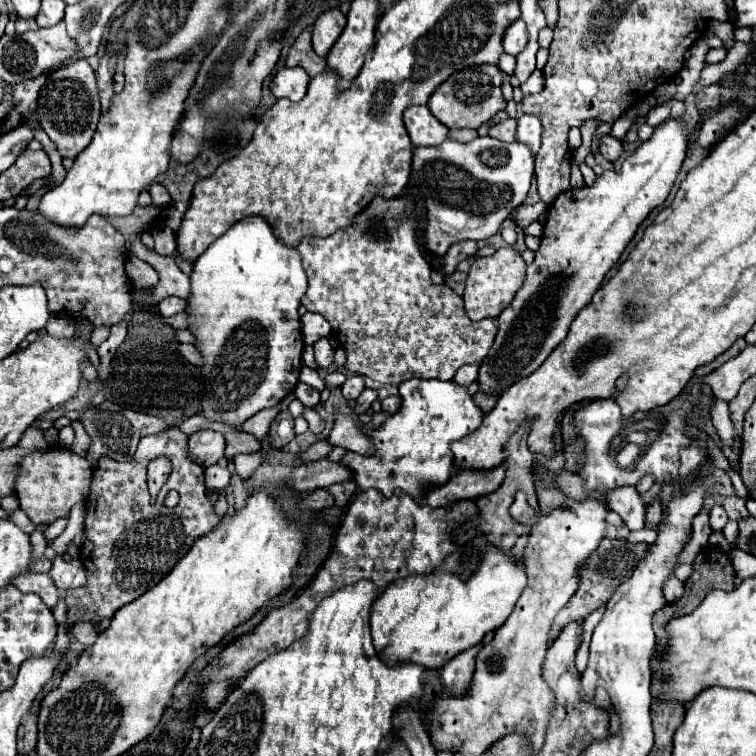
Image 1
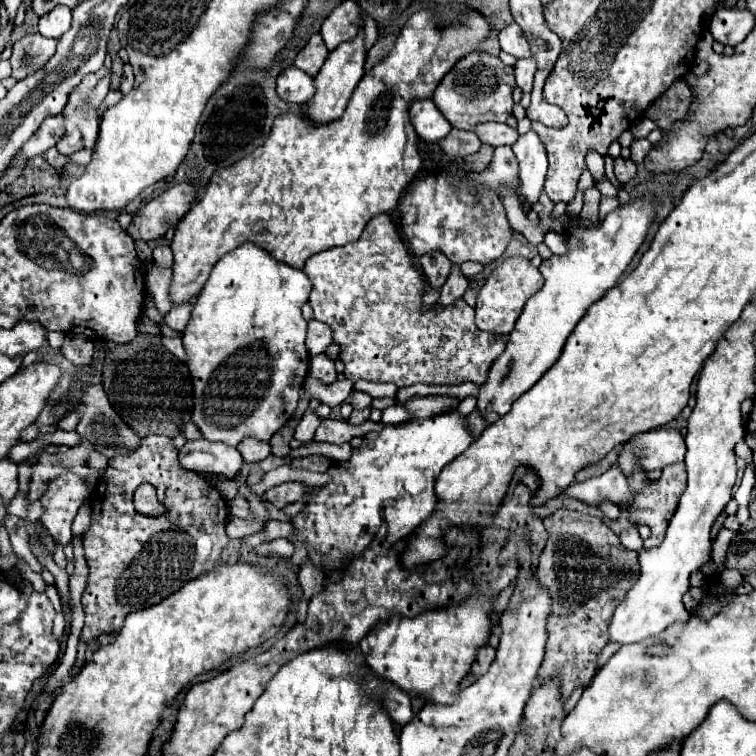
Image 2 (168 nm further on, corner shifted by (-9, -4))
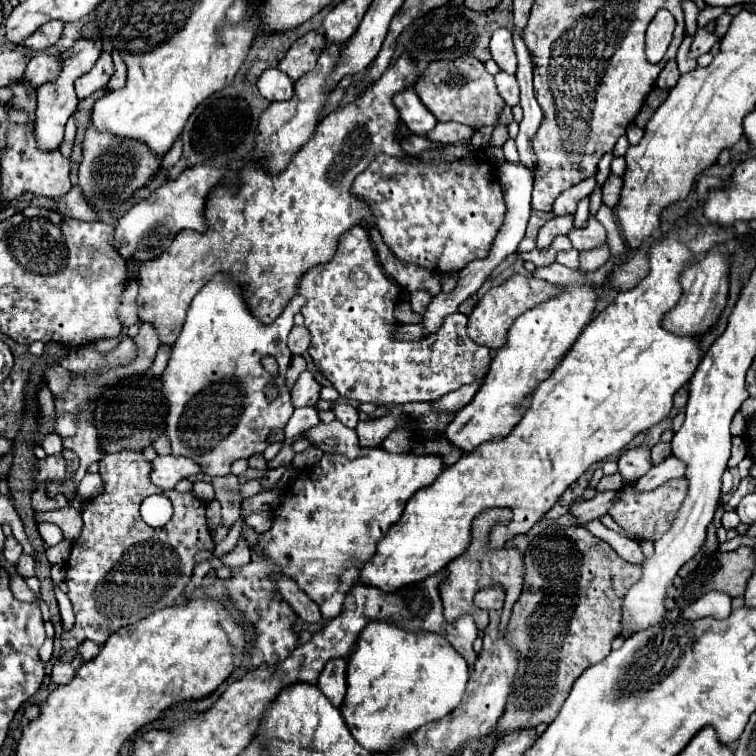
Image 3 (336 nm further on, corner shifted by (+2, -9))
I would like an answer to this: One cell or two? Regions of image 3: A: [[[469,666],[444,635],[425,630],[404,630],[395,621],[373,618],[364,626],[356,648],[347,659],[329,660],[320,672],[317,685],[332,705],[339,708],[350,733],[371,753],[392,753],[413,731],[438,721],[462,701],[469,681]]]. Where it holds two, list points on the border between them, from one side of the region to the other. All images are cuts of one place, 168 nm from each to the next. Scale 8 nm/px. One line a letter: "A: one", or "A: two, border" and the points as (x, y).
A: two, border (346, 659), (346, 691), (343, 703), (339, 708)

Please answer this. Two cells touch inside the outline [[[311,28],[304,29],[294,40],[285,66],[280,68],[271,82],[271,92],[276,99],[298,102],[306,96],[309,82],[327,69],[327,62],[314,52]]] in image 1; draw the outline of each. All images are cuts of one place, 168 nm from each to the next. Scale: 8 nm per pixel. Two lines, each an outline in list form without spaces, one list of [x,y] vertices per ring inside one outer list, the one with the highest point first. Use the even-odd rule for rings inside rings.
[[[311,28],[302,30],[294,40],[285,62],[285,66],[304,69],[310,79],[327,69],[326,60],[314,52],[311,38]]]
[[[284,66],[274,75],[271,92],[276,99],[298,102],[306,96],[310,80],[310,75],[304,69]]]

